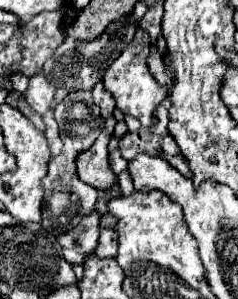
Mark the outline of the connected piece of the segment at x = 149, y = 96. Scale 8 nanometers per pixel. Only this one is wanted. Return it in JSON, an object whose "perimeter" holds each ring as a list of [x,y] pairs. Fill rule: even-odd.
{"perimeter":[[[138,28],[134,34],[134,42],[126,46],[126,50],[112,62],[112,66],[104,74],[104,88],[114,96],[116,108],[124,114],[130,114],[140,120],[144,128],[154,126],[154,110],[158,104],[162,104],[168,98],[168,90],[156,82],[156,78],[150,74],[146,58],[148,58],[148,32],[144,28]]]}

